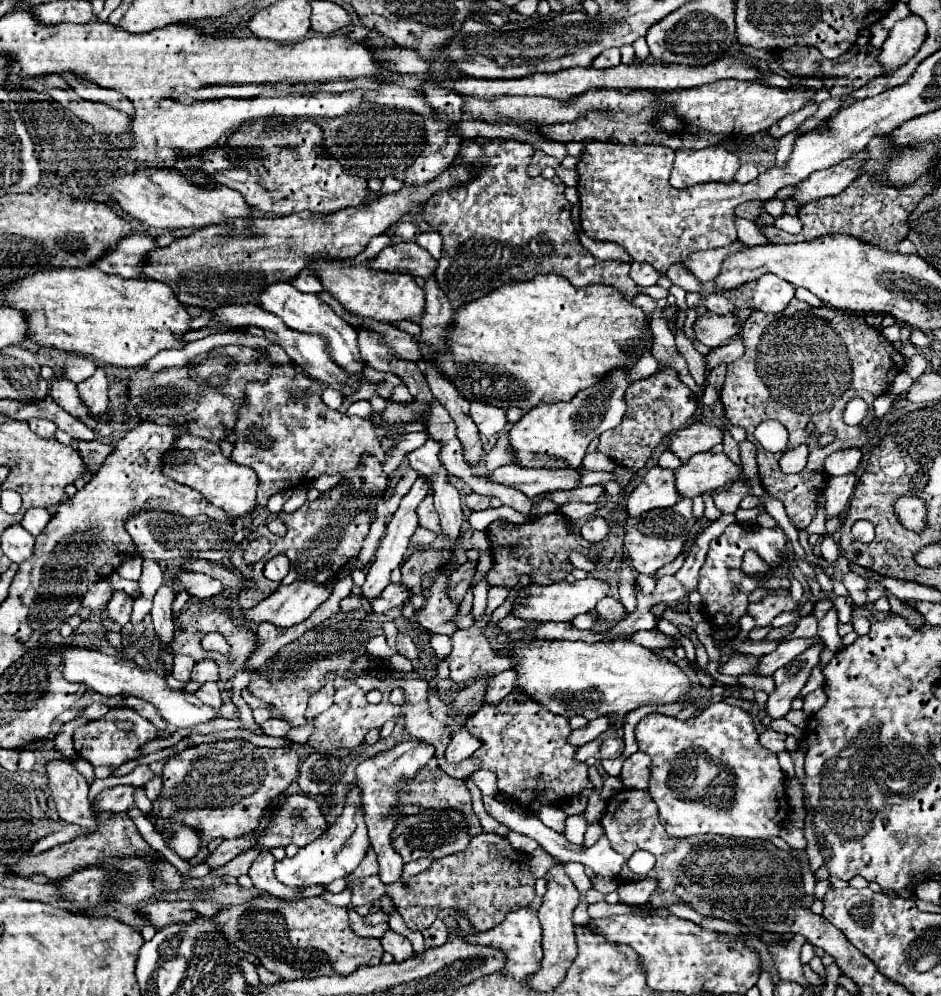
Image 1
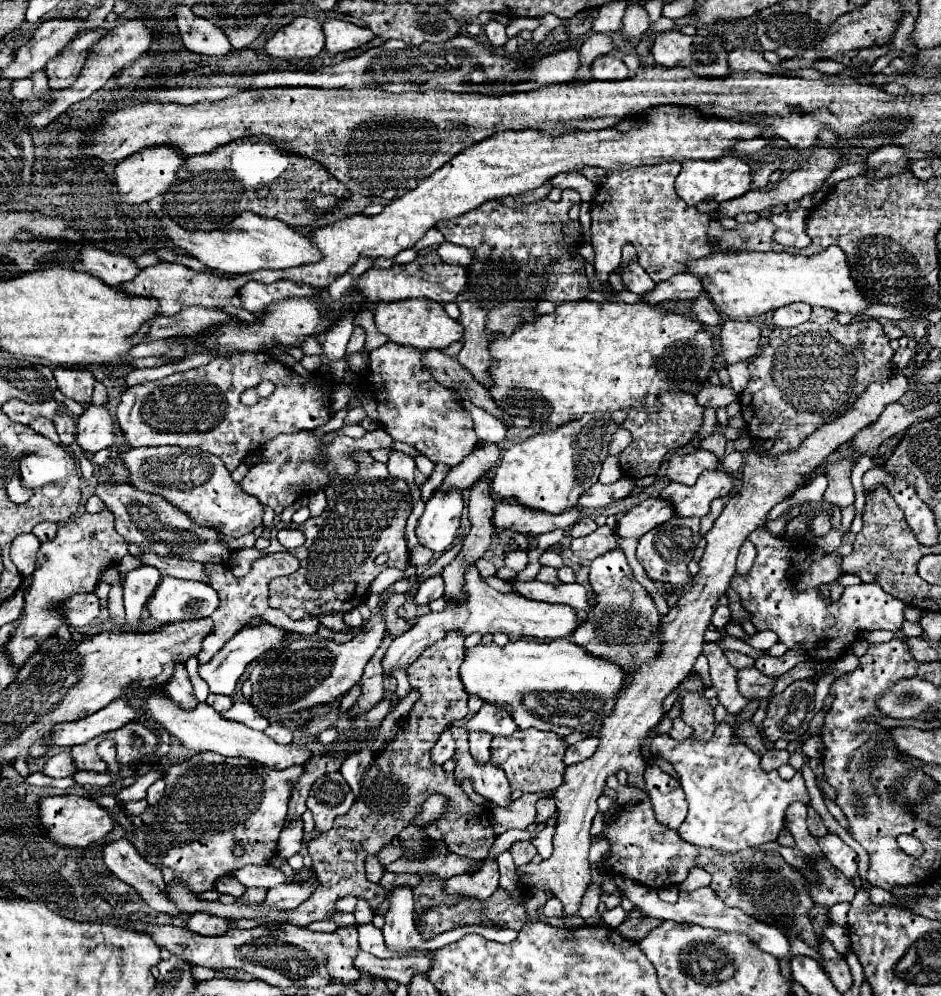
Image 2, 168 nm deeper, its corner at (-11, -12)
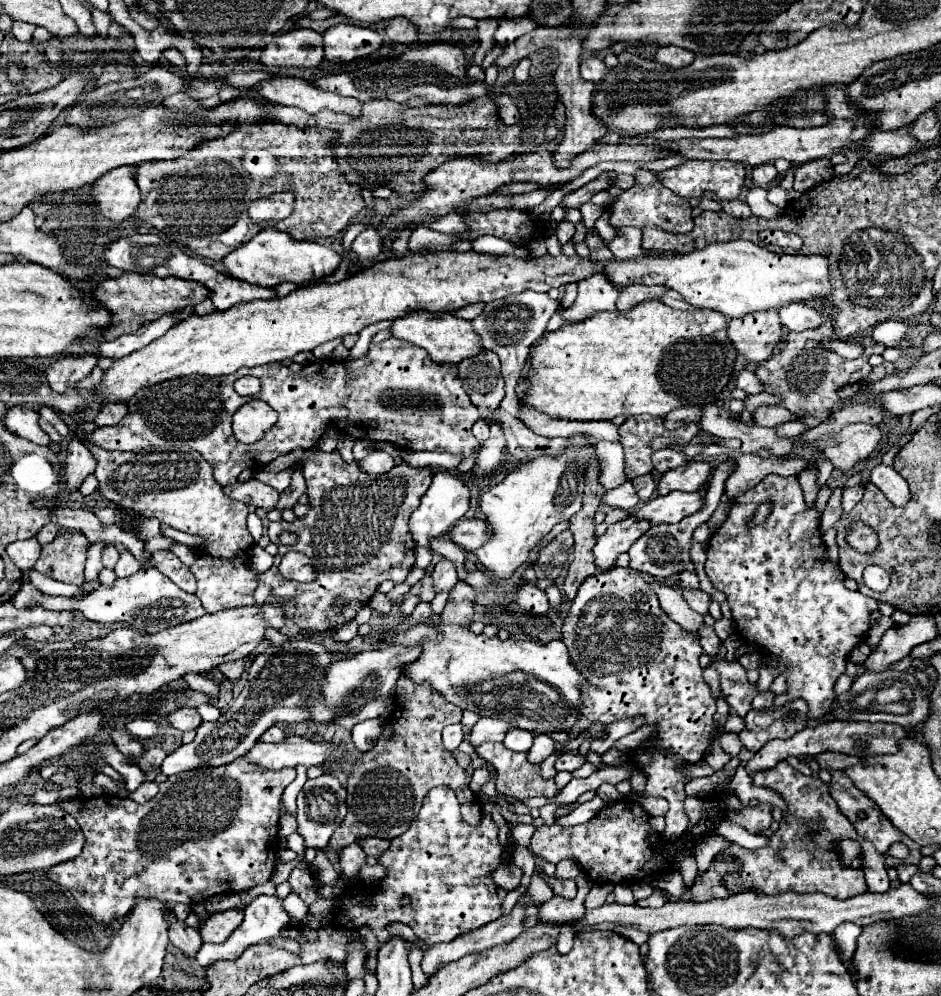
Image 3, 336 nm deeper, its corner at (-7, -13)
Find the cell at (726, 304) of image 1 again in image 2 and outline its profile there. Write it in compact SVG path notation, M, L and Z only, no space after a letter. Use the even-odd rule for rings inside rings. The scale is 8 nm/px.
M698 295L694 299L694 303L690 305L690 309L698 321L702 321L706 325L720 325L720 315L718 315L714 303L708 299L708 295Z

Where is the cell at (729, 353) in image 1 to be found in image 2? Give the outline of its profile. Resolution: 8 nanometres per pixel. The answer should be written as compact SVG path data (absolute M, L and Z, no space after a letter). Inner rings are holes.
M708 385L704 387L704 391L700 391L696 395L696 403L700 403L700 407L728 407L736 397L736 391L730 389L730 387L714 387L714 385Z

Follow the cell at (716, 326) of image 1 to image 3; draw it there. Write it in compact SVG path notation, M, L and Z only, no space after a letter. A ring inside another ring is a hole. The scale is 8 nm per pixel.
M776 310L752 312L744 318L728 322L728 338L740 356L748 362L768 360L776 344L782 340L782 324Z

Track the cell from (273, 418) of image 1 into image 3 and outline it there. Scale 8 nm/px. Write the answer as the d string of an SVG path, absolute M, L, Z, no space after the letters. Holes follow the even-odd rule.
M250 478L246 482L236 482L236 484L230 484L230 486L224 486L224 492L226 492L226 496L230 496L234 500L240 500L244 504L254 504L254 506L264 508L264 510L276 508L278 498L280 498L280 492L278 490L274 490L268 484L262 484L256 478Z

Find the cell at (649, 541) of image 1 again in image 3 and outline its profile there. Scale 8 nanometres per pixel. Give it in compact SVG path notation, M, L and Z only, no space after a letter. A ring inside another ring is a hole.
M722 462L722 464L716 468L716 472L714 472L714 476L712 476L712 480L710 480L710 488L708 488L705 496L704 508L702 508L700 512L696 512L696 514L692 514L692 516L688 516L688 518L676 522L676 524L658 524L658 526L652 526L644 536L640 536L640 538L634 542L634 546L628 550L630 568L640 570L640 572L648 572L648 574L652 574L654 578L660 578L660 580L670 578L670 576L682 572L684 566L690 562L692 532L694 532L694 528L696 528L698 524L706 522L716 510L718 506L718 496L724 494L724 482L726 482L730 470L732 470L732 462Z

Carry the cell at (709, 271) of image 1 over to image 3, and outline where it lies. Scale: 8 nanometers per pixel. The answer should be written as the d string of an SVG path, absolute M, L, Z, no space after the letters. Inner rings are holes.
M632 284L628 288L620 290L620 296L616 300L618 310L628 310L644 300L658 300L668 292L664 286L644 286L644 284Z

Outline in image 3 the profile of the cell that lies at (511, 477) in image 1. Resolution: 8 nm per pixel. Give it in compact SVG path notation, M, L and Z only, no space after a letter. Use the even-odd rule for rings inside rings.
M626 480L624 484L620 484L618 488L606 490L602 496L602 502L608 504L610 508L620 508L620 510L632 510L638 504L638 494L636 488L632 486L630 480Z

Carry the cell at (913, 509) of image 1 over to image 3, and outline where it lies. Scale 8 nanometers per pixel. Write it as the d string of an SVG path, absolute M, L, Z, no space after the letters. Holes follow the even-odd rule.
M884 464L874 466L870 474L870 482L876 484L892 504L896 506L908 504L910 500L908 482L892 466L884 466Z

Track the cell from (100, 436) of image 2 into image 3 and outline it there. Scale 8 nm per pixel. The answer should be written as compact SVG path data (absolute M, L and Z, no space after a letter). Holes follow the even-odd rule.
M72 436L70 442L68 442L68 450L66 450L66 460L64 462L66 462L64 476L66 476L68 490L78 490L82 480L96 470L94 454L76 436Z

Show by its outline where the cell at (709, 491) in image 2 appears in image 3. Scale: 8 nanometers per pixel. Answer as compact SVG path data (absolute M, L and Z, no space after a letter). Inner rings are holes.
M698 488L696 492L670 492L666 496L658 494L636 512L636 518L650 520L652 524L676 524L702 508L704 494L706 488Z

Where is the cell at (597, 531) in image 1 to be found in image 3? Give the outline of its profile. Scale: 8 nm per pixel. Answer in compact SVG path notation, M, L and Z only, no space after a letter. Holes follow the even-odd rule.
M614 566L608 568L608 572L598 570L596 576L588 576L588 580L580 584L572 608L564 618L562 642L568 646L574 666L586 676L586 684L582 686L584 692L582 718L570 728L570 738L576 738L592 722L610 724L636 715L645 716L646 725L656 725L656 734L634 749L634 754L631 752L630 758L648 776L646 794L660 796L670 804L670 810L666 812L664 836L666 838L682 836L684 830L688 828L688 816L684 812L686 778L681 768L684 764L704 760L706 748L710 744L712 716L716 712L716 700L710 692L710 686L702 680L702 668L698 662L698 658L702 656L702 648L698 638L662 612L656 592L638 576L636 570ZM656 738L661 741L660 744L656 744ZM645 752L649 754L641 754Z

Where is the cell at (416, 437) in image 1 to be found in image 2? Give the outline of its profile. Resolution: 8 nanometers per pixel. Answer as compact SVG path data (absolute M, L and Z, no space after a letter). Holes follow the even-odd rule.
M392 451L388 461L388 471L392 477L398 477L398 479L404 479L406 483L412 483L414 481L414 469L416 469L416 463L412 457L404 455L404 453L398 453L398 451Z

